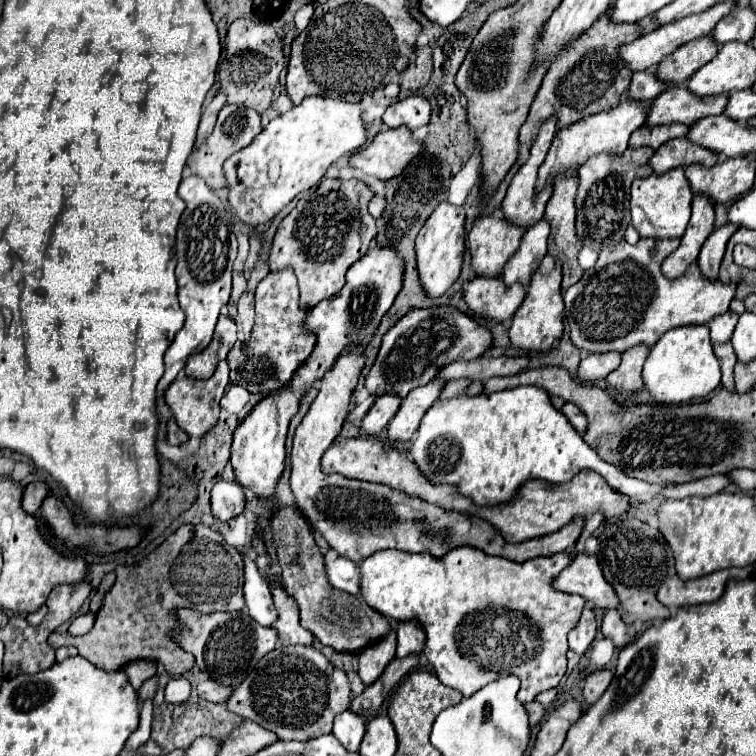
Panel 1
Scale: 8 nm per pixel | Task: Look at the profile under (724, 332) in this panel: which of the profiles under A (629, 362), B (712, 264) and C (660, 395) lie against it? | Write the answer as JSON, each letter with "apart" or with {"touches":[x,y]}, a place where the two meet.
{"A":"apart","B":"apart","C":{"touches":[709,335]}}

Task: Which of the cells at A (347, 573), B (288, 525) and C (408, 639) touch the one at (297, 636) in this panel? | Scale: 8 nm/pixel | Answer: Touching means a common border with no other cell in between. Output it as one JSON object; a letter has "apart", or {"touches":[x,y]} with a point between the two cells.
{"A":"apart","B":{"touches":[299,613]},"C":"apart"}

